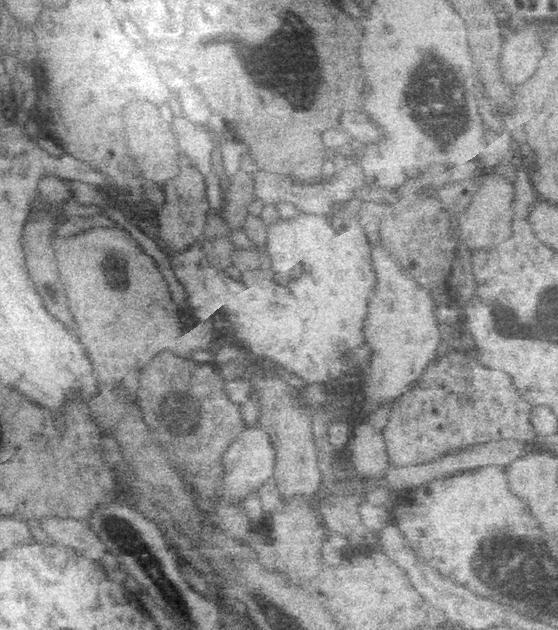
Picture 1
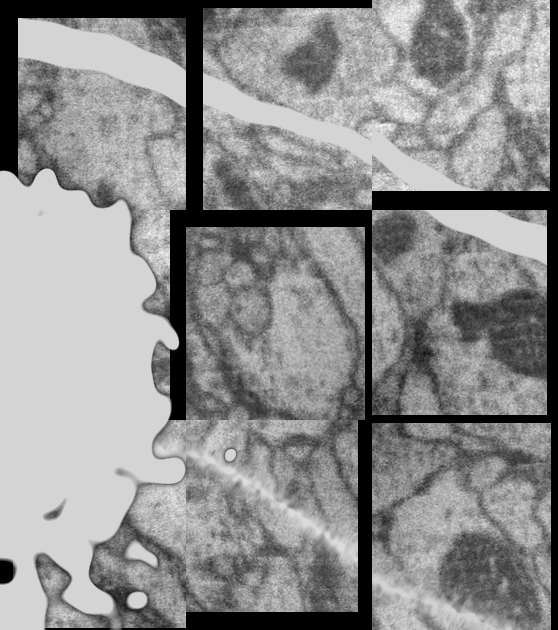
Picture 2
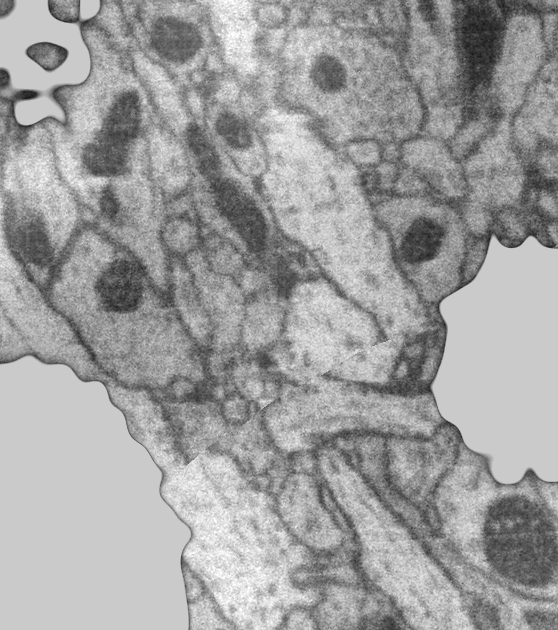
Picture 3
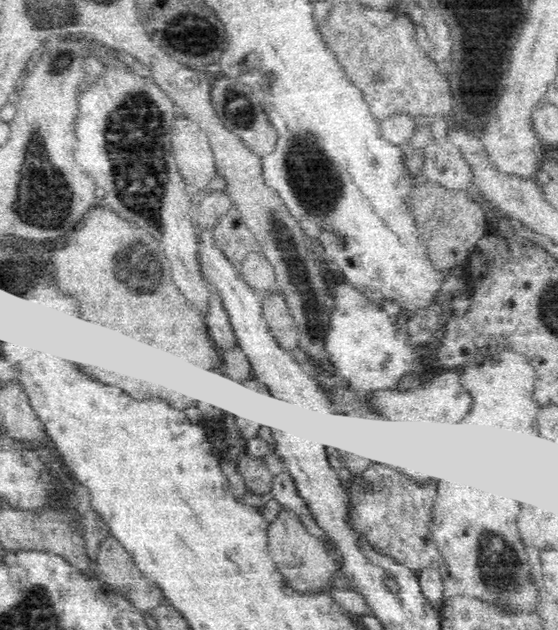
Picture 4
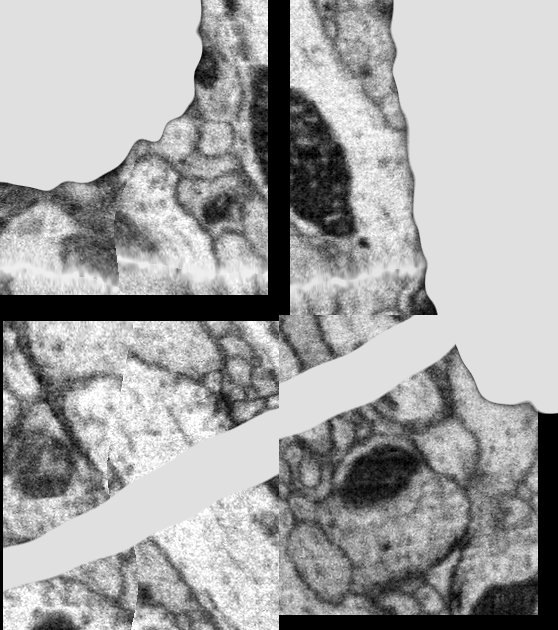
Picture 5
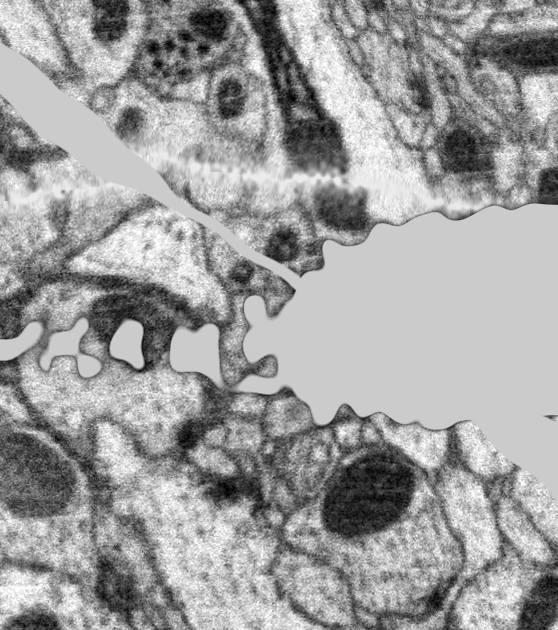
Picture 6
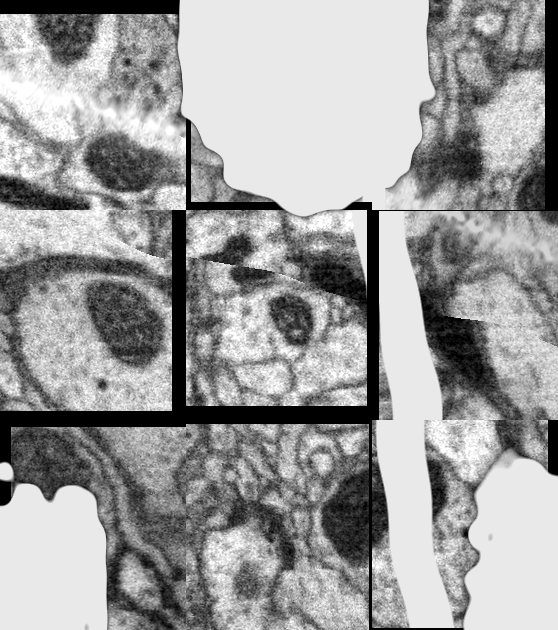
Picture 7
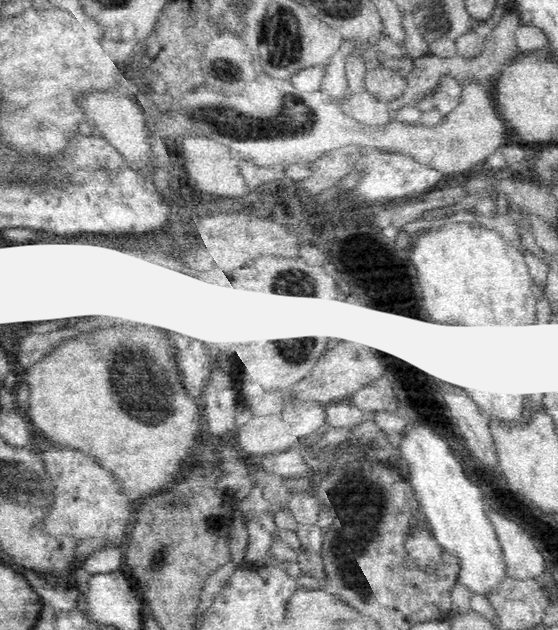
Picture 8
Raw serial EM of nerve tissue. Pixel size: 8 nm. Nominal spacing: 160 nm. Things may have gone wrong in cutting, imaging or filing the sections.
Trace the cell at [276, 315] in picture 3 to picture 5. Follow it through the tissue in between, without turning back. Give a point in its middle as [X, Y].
[296, 314]

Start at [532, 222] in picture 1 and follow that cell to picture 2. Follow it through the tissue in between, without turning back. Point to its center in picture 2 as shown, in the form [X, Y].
[539, 216]

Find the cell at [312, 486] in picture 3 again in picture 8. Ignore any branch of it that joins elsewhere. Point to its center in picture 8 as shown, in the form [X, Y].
[318, 629]

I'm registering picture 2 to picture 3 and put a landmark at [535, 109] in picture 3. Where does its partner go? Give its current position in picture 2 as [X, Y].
[536, 57]

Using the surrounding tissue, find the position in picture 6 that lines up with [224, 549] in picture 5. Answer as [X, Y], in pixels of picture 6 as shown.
[187, 549]

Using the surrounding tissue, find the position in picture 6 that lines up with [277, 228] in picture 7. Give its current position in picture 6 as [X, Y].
[328, 230]

